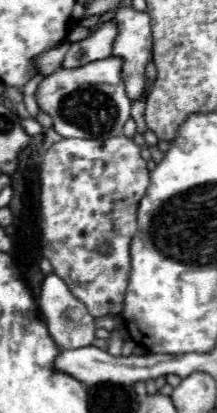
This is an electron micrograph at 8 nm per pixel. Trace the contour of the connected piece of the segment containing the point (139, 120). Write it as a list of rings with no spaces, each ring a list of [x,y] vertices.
[[[138,100],[132,104],[132,118],[138,126],[138,132],[144,134],[148,128],[146,128],[146,122],[144,122],[144,100]]]

